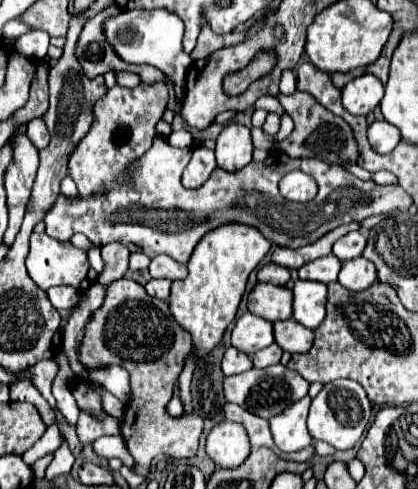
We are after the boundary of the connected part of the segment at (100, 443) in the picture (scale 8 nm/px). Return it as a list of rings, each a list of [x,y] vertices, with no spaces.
[[[111,435],[111,437],[99,437],[97,441],[93,441],[93,449],[97,455],[105,457],[105,459],[111,459],[111,457],[117,457],[121,459],[127,467],[133,465],[133,457],[129,455],[121,435]]]

